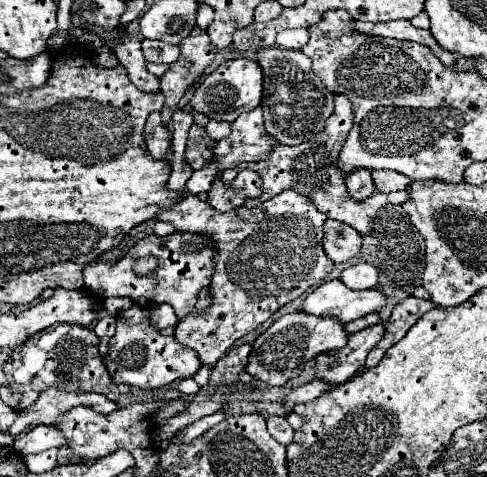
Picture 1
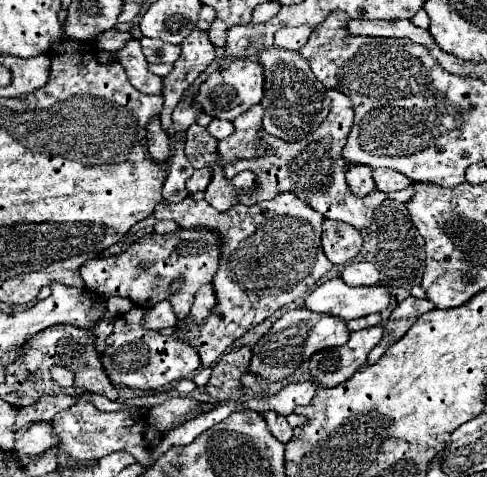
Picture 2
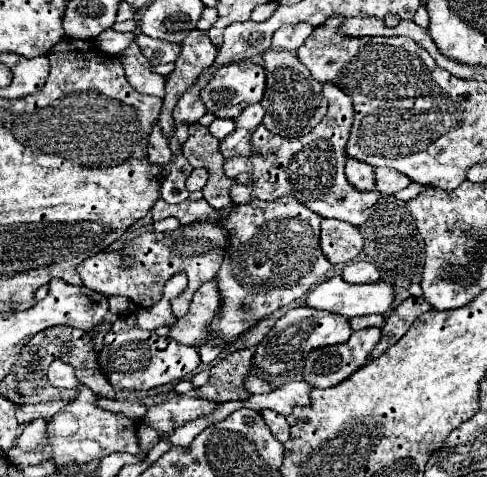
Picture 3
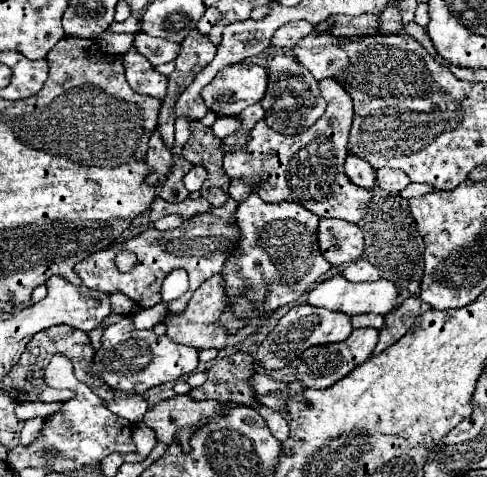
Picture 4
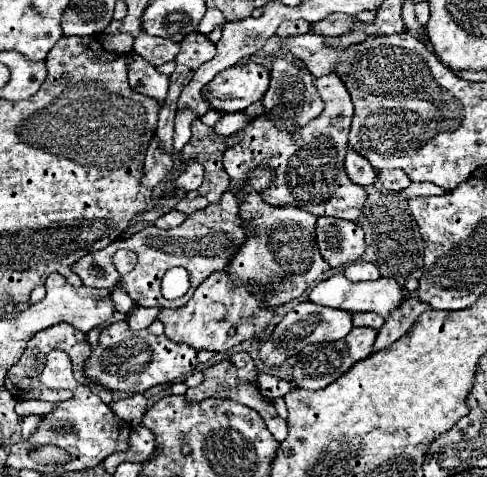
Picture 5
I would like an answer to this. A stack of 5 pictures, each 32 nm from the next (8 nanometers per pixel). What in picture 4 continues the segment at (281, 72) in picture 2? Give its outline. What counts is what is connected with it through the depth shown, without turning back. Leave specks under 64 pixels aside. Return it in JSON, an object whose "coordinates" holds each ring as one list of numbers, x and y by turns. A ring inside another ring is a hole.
{"coordinates":[[286,52,268,54,268,90,262,98,262,108,266,110,266,120,276,132,296,134,310,128,324,114,324,98,320,96,316,78]]}

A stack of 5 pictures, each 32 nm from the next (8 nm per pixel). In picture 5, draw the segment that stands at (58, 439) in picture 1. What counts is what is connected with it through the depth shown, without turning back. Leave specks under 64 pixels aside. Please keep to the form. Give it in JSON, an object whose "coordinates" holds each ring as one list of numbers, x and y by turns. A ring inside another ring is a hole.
{"coordinates":[[22,416,22,438,28,438,38,428,38,416]]}

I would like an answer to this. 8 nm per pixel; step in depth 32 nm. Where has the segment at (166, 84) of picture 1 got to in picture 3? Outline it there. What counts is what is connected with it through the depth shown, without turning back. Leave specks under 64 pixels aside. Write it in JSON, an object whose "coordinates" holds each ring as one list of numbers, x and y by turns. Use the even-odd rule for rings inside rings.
{"coordinates":[[192,30,184,38,182,52,180,52,178,60,174,62,176,68,174,68,172,74,166,76,166,96,164,96,164,106,162,106,162,112,160,112,160,118,158,118,162,134,168,140,172,140,172,136,174,136,172,110,174,110,178,98,184,94,184,90,188,86,194,84,198,74,214,62,214,58,216,58,216,48,208,40,206,32]]}

